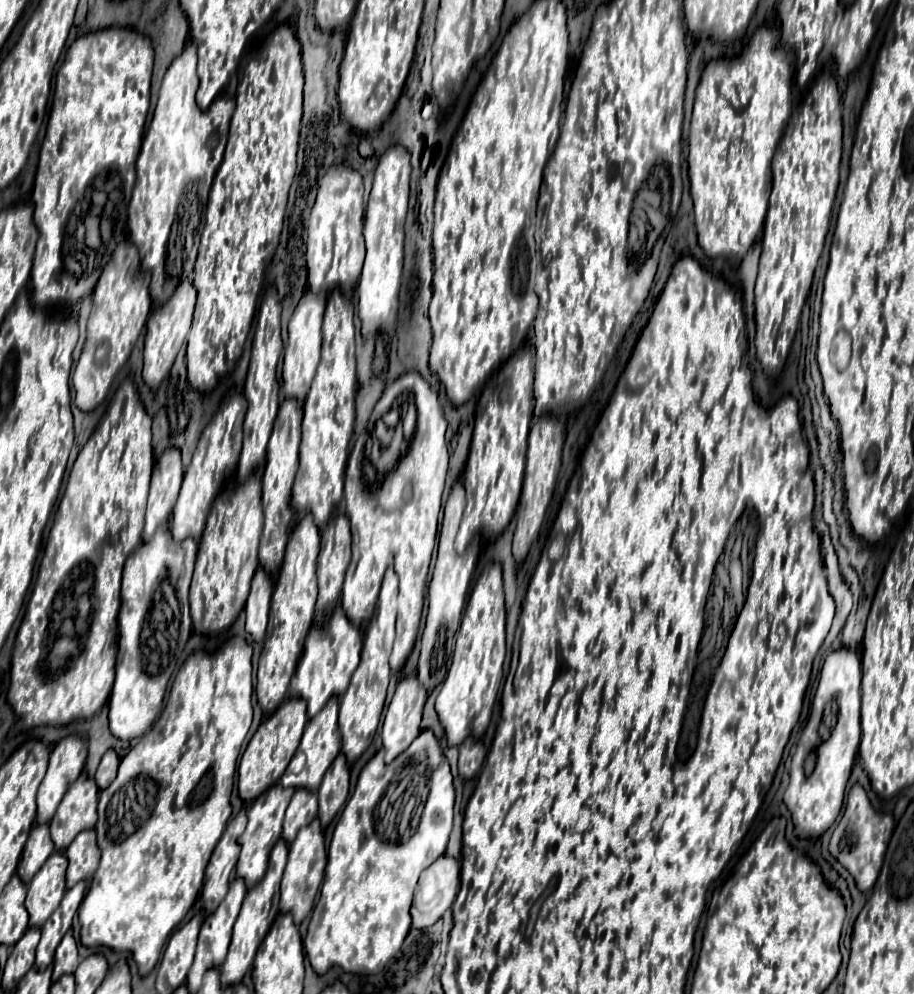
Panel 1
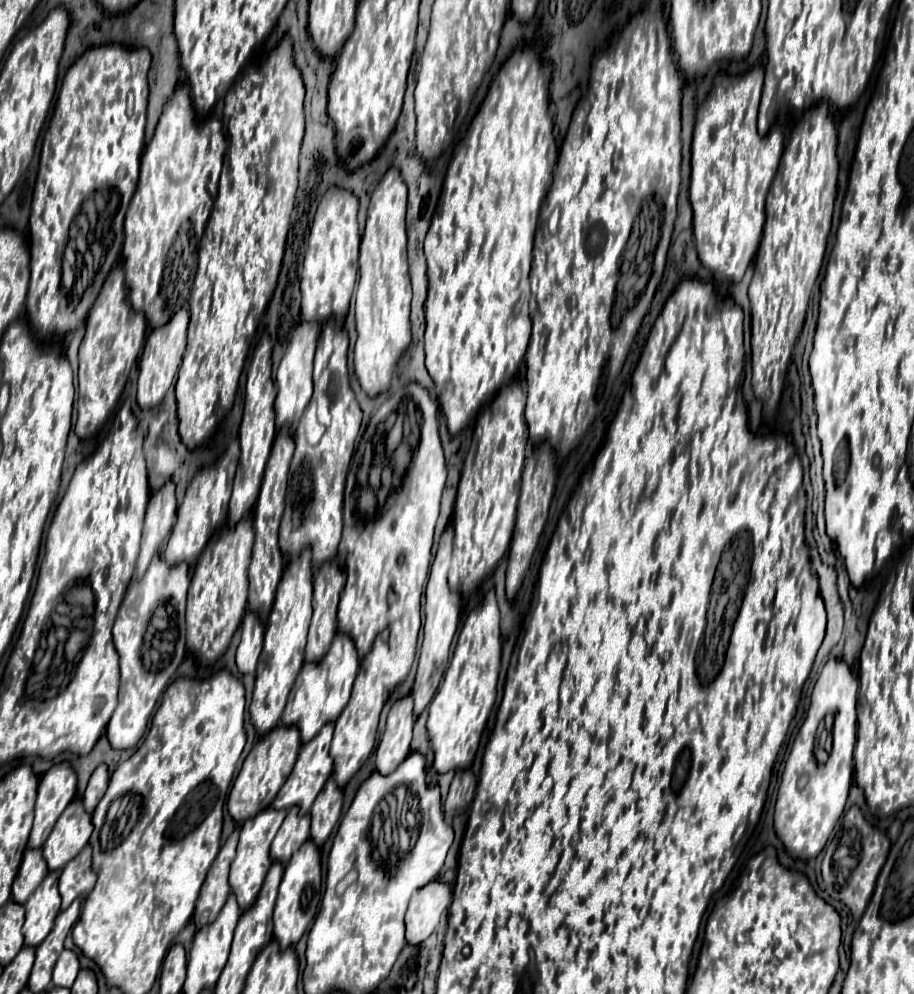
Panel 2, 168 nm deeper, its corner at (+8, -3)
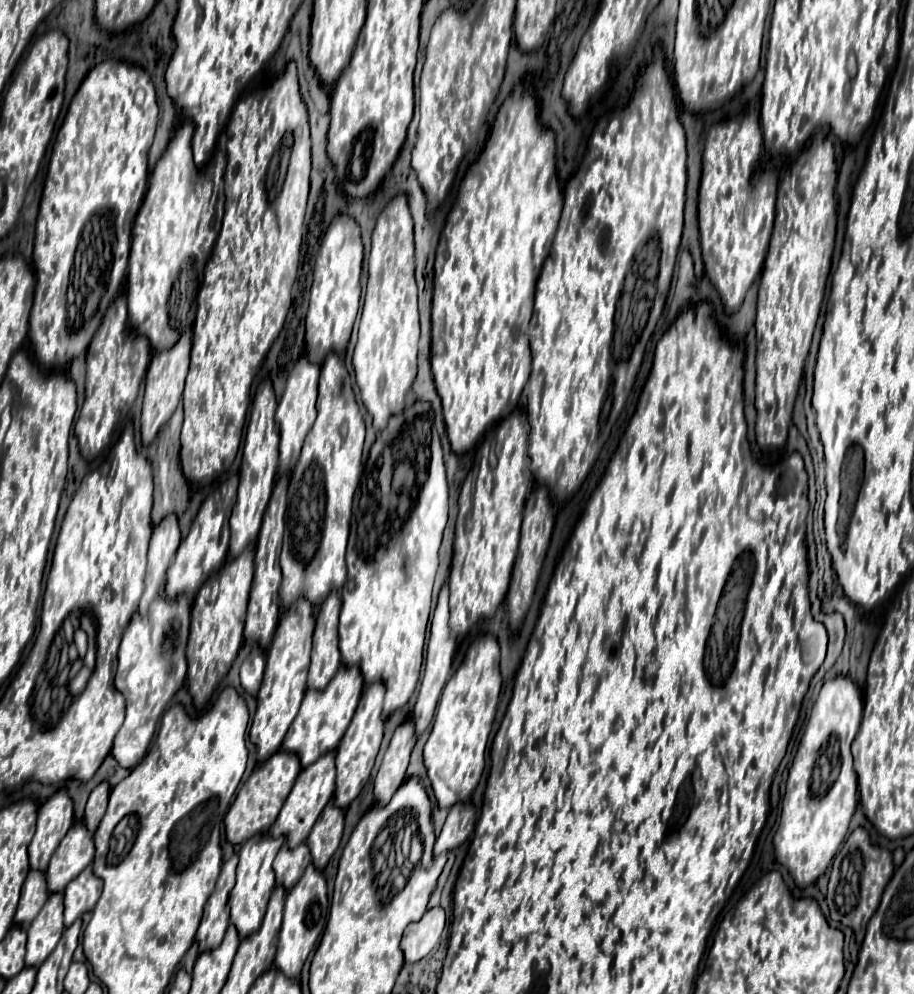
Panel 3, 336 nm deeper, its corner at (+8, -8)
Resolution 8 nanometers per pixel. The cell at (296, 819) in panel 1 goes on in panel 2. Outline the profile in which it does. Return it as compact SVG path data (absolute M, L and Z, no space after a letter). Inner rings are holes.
M293 806L287 812L287 816L285 816L285 820L283 820L273 844L271 844L271 858L279 860L281 864L287 864L287 858L291 858L291 854L307 838L309 838L309 814L301 816L299 808Z

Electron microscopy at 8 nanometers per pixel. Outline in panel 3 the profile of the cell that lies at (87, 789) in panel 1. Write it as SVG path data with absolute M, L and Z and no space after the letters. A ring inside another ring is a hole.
M75 823L65 835L59 851L51 857L47 869L47 889L49 893L61 893L91 861L95 855L93 835L83 823Z

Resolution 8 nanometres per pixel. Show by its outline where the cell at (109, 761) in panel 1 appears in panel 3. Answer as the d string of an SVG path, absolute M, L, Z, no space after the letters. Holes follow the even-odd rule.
M103 781L103 783L99 783L99 785L91 791L91 795L89 795L89 801L87 801L87 807L85 807L85 827L87 827L91 833L97 831L97 827L99 827L103 815L105 815L109 791L111 791L109 783Z

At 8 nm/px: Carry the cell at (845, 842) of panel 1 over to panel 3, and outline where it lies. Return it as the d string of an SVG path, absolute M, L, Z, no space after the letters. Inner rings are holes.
M861 827L849 835L849 839L839 849L839 855L835 855L835 863L829 879L829 893L827 893L831 919L845 927L851 927L859 943L865 937L865 925L871 919L871 915L877 911L881 895L893 871L895 867L891 861L891 853L887 849L871 845L867 831Z

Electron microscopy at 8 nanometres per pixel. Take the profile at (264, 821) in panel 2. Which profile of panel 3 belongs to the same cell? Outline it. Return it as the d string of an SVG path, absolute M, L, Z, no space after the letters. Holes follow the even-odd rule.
M255 835L241 845L239 851L239 865L237 865L237 883L229 893L229 909L231 909L231 923L235 925L241 939L255 933L267 911L267 903L271 891L275 887L275 873L273 873L273 859L281 849L283 839L271 839L269 835Z

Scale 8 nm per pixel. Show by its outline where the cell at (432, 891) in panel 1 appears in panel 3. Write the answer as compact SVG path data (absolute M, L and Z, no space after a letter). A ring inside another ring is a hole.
M441 907L429 909L421 921L411 923L405 929L403 941L401 941L401 951L405 955L407 963L417 963L425 955L433 951L433 947L441 941L441 933L445 927L445 911Z

